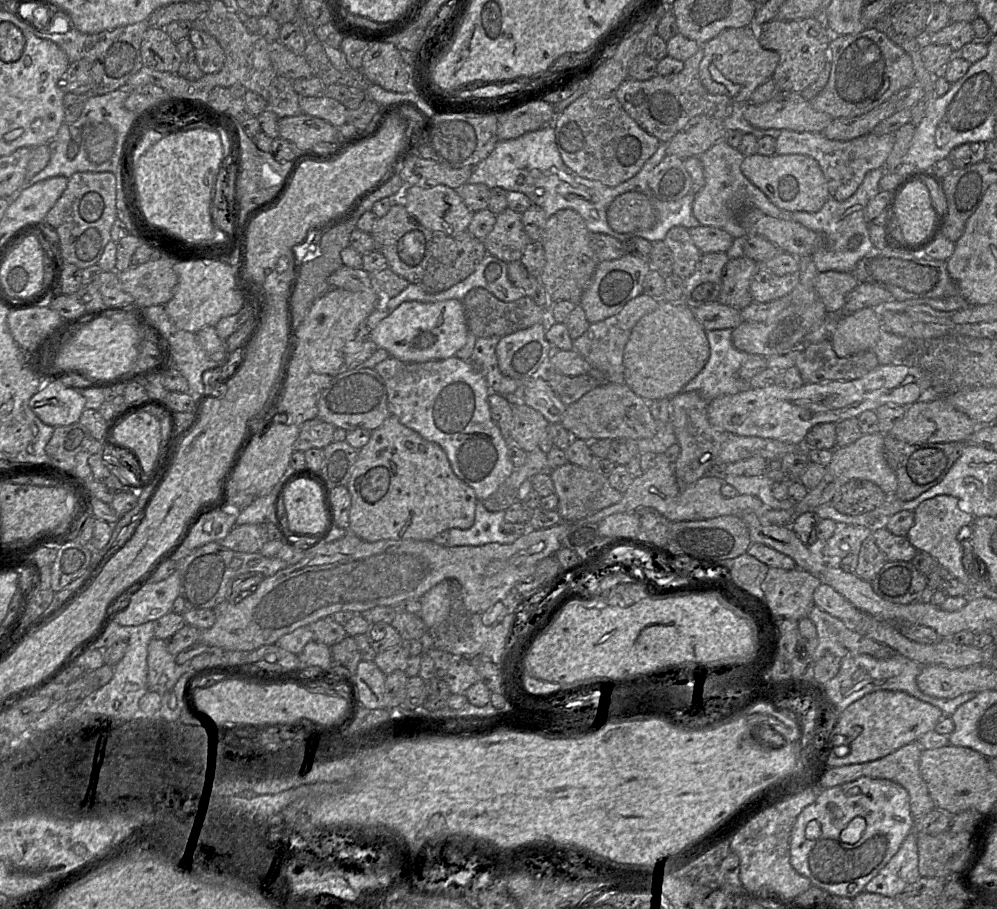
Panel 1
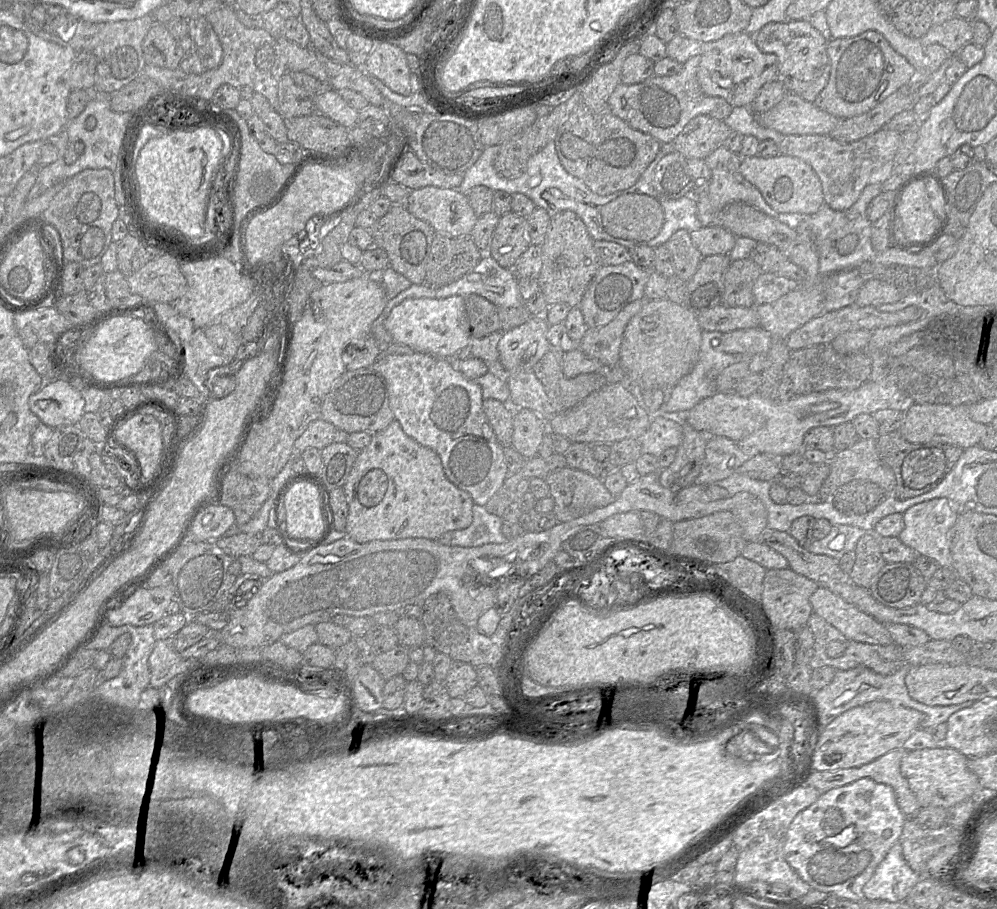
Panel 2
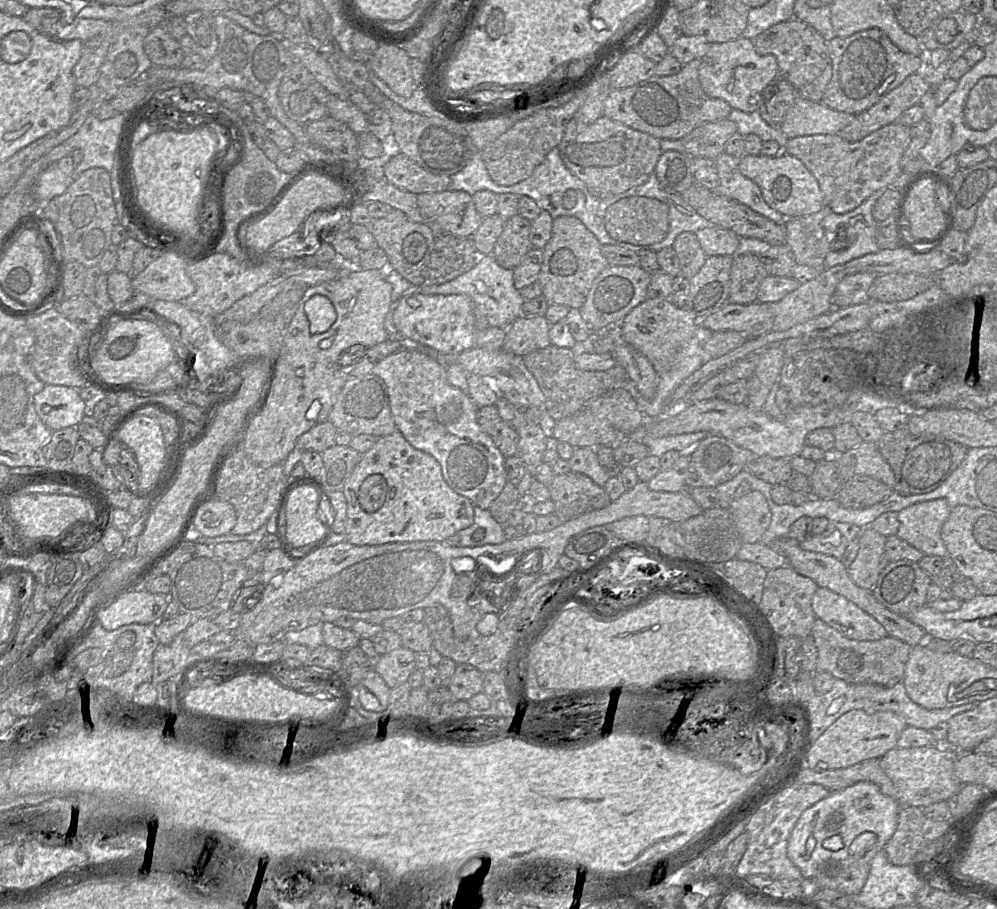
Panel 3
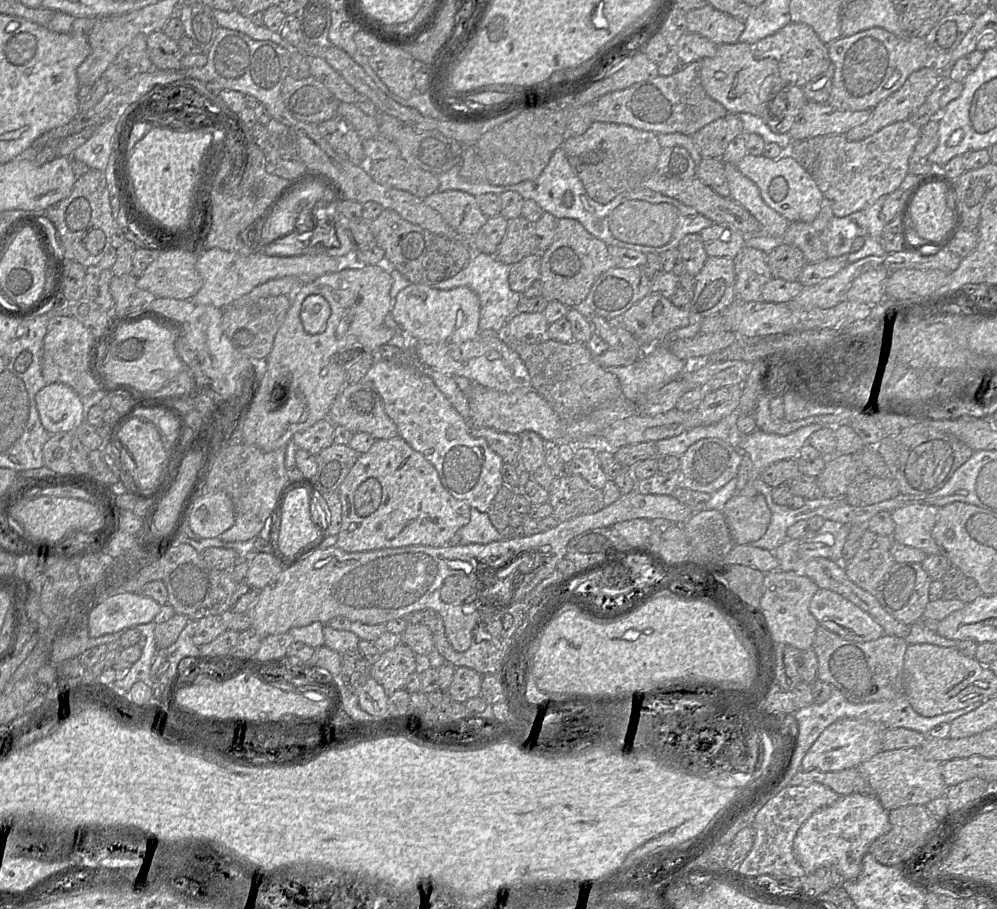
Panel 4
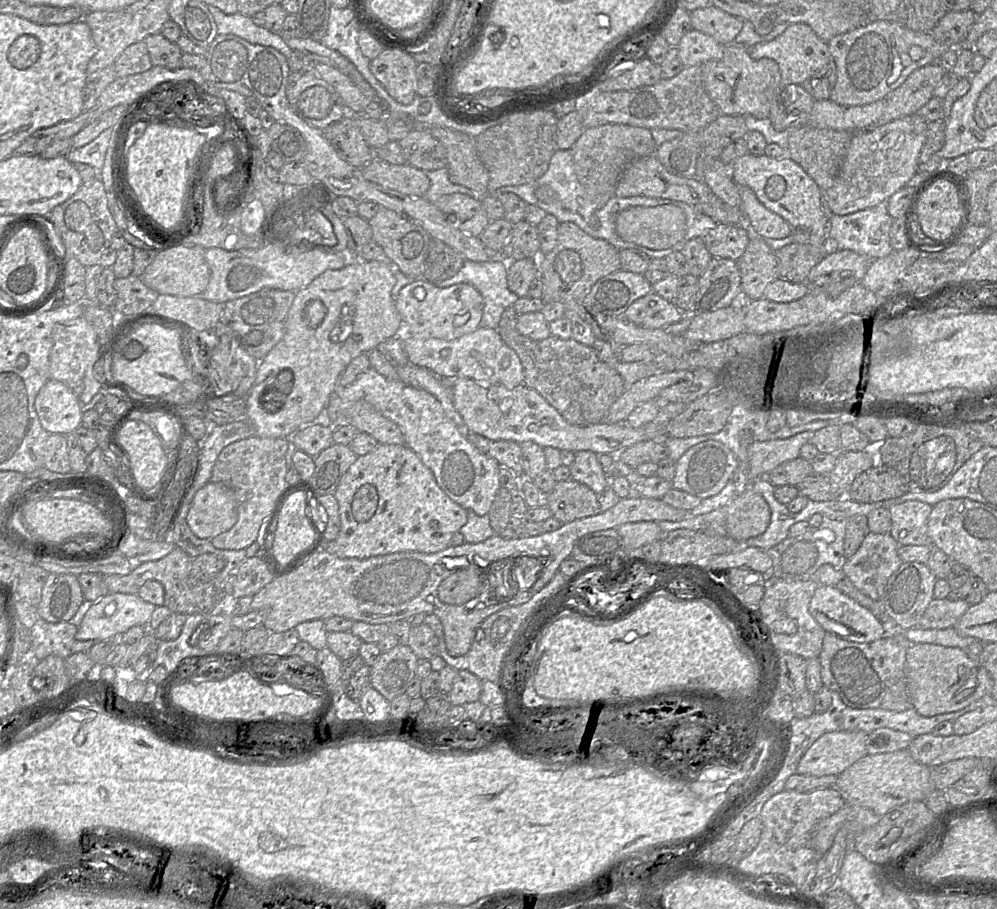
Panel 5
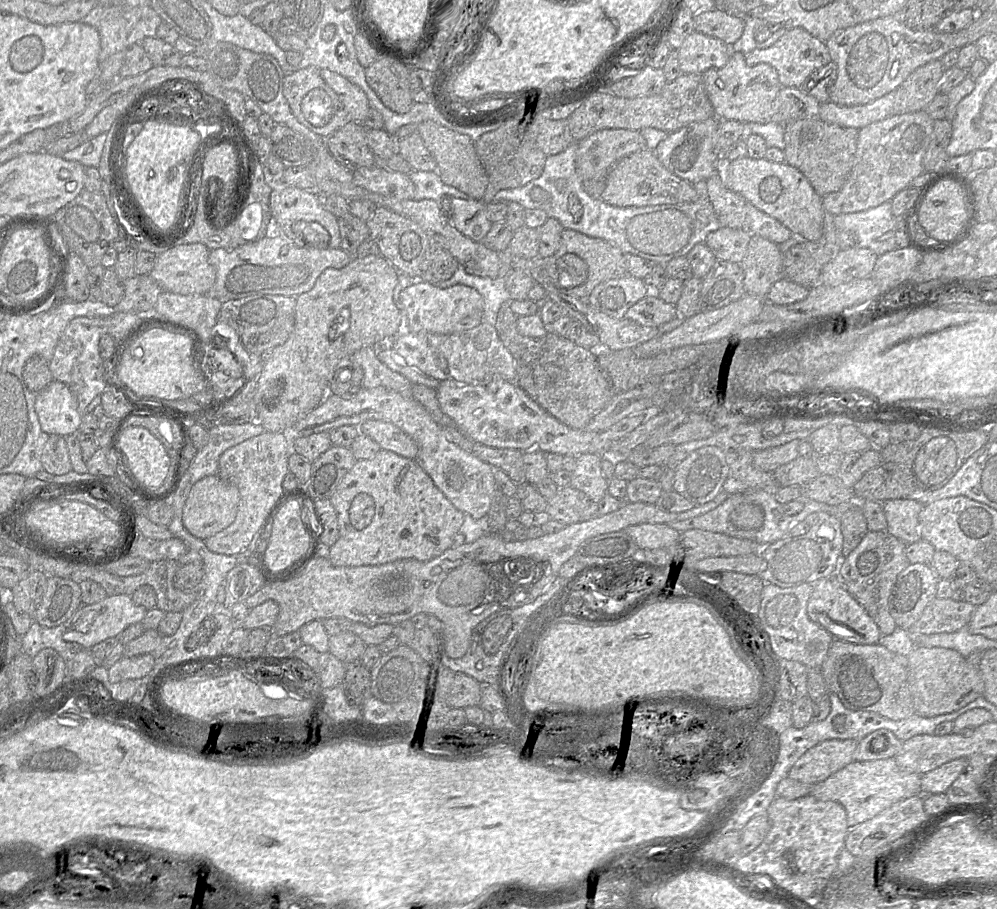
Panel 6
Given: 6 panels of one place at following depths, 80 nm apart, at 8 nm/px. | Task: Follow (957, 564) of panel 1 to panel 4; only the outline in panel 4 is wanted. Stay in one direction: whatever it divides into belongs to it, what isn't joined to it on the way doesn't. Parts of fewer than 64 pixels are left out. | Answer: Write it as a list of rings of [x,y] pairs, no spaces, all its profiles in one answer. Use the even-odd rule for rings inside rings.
[[[910,504],[891,512],[895,524],[892,540],[905,546],[922,550],[926,555],[939,554],[931,532],[939,507]]]

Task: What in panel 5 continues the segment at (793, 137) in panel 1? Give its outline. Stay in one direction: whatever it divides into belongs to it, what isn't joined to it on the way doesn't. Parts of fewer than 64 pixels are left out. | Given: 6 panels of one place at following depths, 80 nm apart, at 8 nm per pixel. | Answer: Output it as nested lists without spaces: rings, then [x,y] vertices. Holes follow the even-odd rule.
[[[917,114],[853,132],[835,182],[824,191],[824,200],[833,215],[849,215],[872,208],[887,199],[917,173],[918,158],[927,138],[928,123]]]

